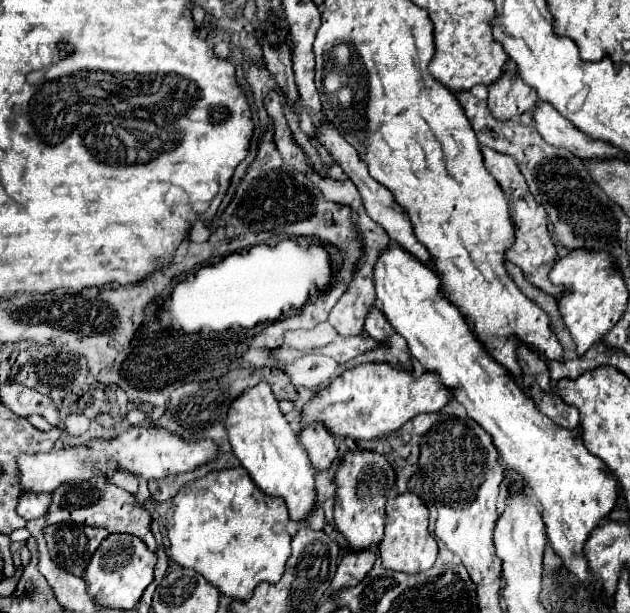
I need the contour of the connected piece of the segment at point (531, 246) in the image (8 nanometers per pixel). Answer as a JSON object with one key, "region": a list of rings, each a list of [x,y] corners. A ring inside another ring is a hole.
{"region":[[[481,148],[483,152],[483,158],[485,158],[485,168],[493,174],[493,178],[499,182],[499,186],[503,188],[507,200],[511,205],[511,218],[513,218],[513,224],[515,225],[515,244],[513,248],[509,248],[507,252],[507,260],[515,266],[519,266],[523,272],[525,272],[525,278],[541,288],[543,292],[551,294],[553,298],[561,298],[563,296],[563,288],[561,286],[553,286],[551,280],[549,280],[549,272],[557,260],[557,248],[547,227],[547,212],[543,205],[535,202],[535,198],[531,196],[529,187],[525,178],[521,176],[519,168],[515,166],[515,158],[507,156],[507,154],[499,154],[491,148]]]}

